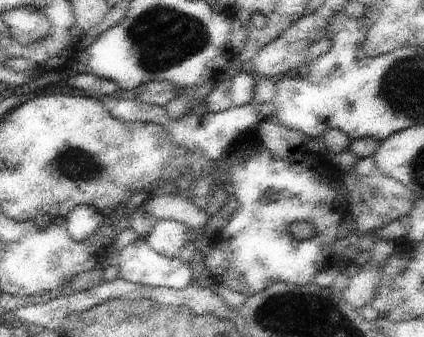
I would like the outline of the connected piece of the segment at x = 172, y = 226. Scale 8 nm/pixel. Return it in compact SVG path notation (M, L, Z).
M161 219L146 236L146 244L153 250L168 257L181 258L182 250L190 241L187 240L188 226L175 219Z

